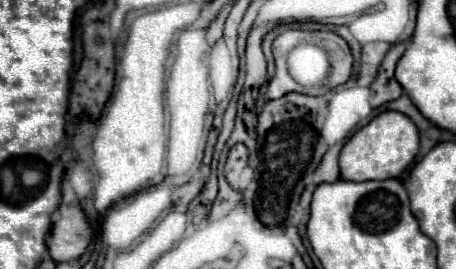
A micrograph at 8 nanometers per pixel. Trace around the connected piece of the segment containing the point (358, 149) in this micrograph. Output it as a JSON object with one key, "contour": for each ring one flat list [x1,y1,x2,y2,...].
{"contour":[[386,110,360,128,340,152,340,178,352,182,398,178,416,158,420,148,420,134,416,124,400,112]]}

